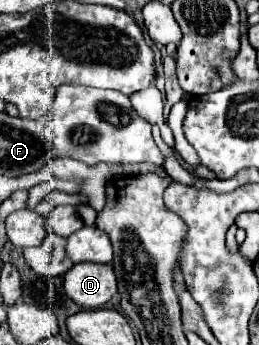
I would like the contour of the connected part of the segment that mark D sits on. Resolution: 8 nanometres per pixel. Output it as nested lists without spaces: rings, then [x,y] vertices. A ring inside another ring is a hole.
[[[76,263],[64,275],[64,289],[82,309],[98,309],[116,295],[116,275],[112,265]]]

